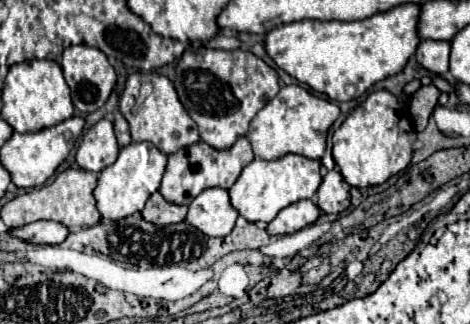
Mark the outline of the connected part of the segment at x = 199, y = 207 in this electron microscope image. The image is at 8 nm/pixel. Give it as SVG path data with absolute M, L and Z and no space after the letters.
M223 188L203 190L191 204L187 222L207 236L227 236L237 220L237 210L229 202L229 194Z

